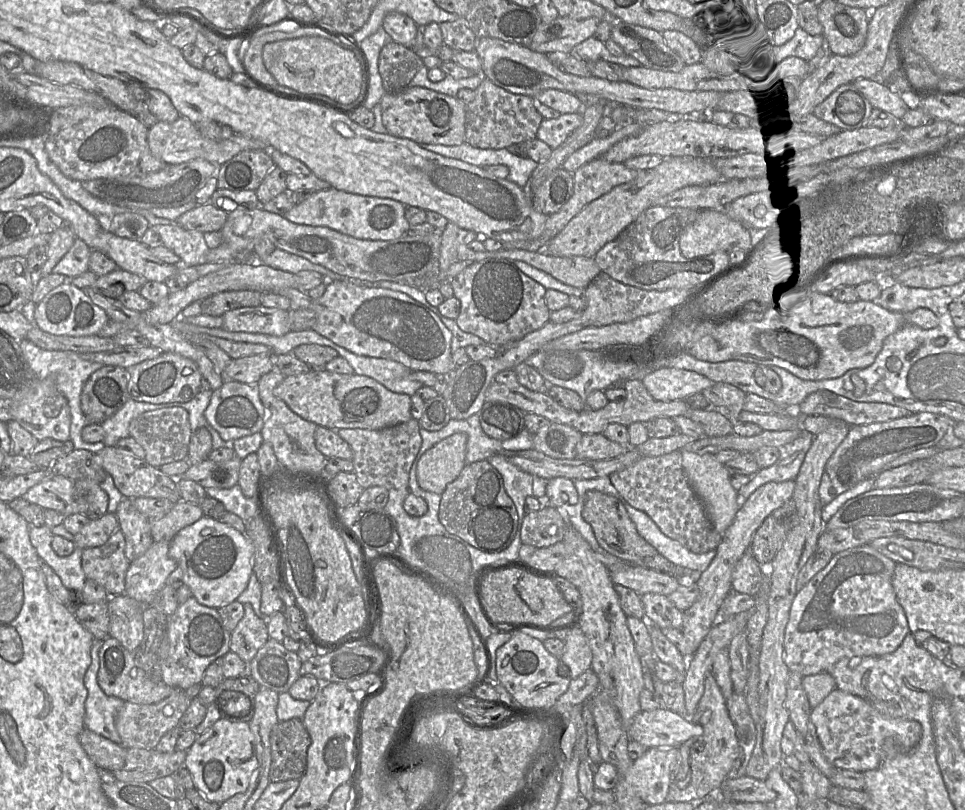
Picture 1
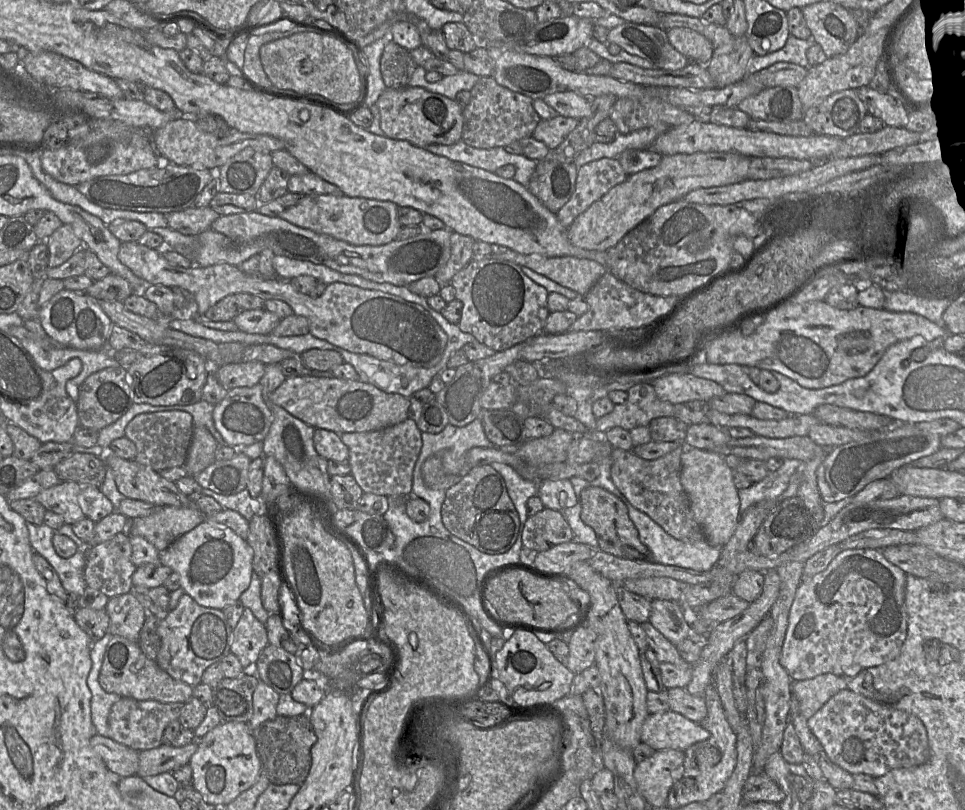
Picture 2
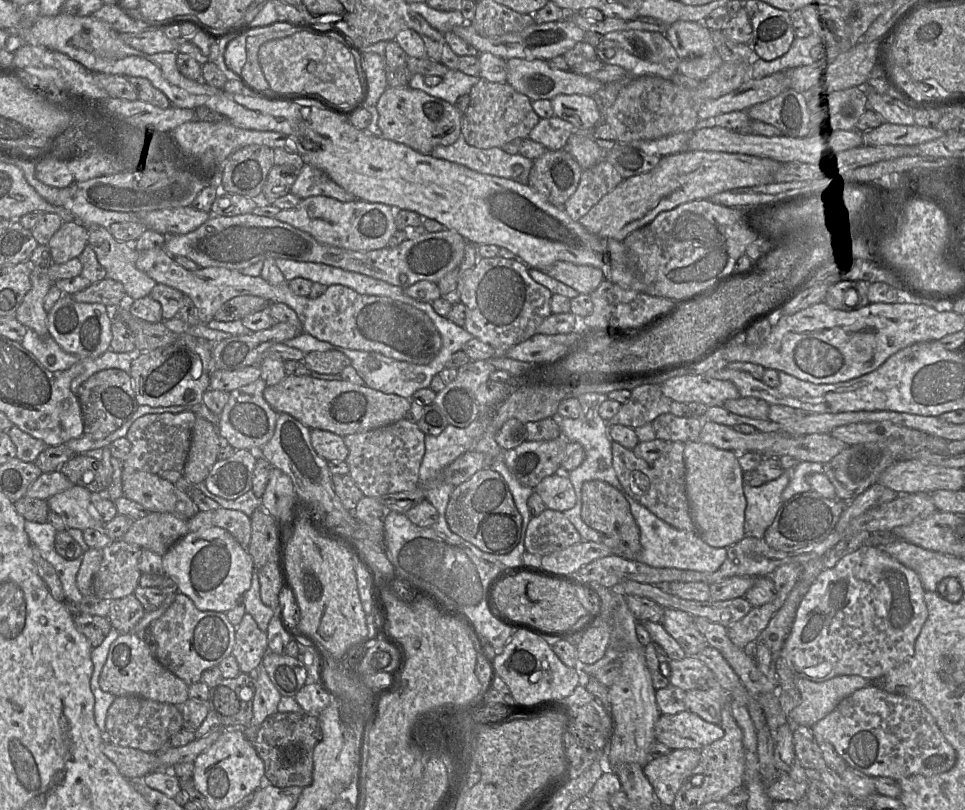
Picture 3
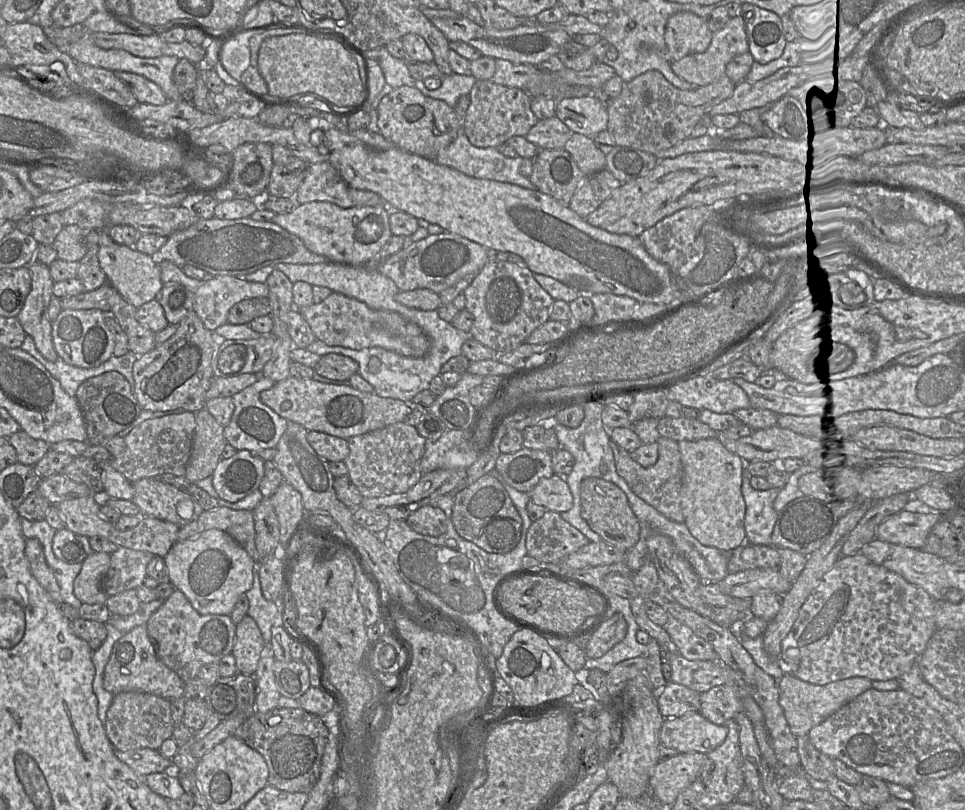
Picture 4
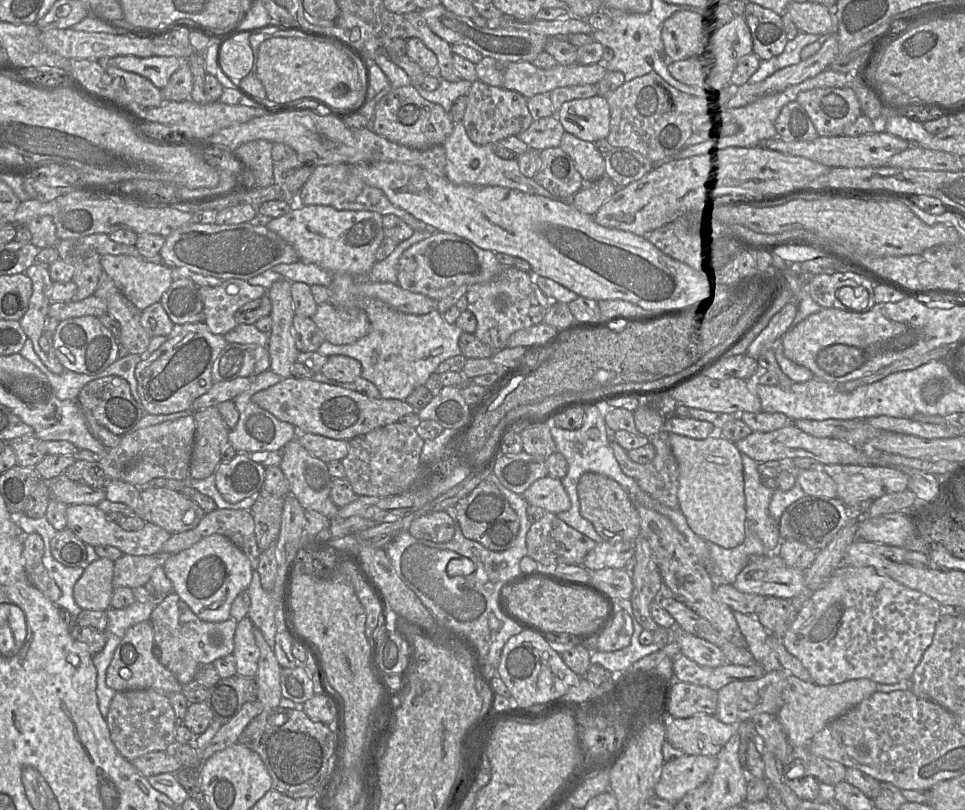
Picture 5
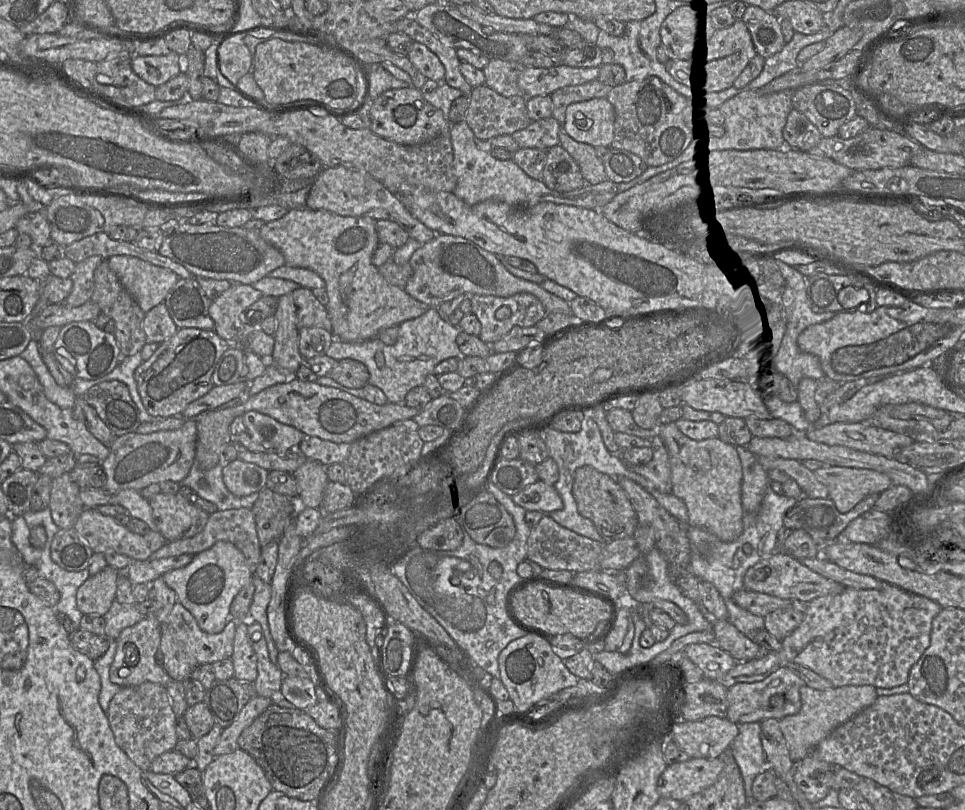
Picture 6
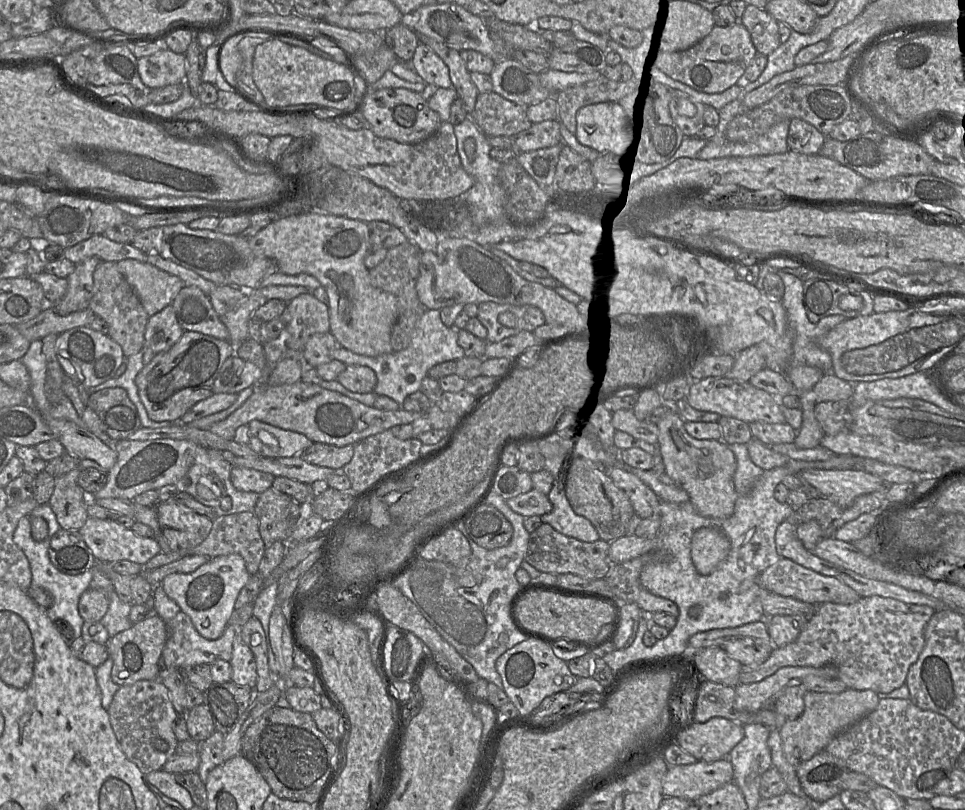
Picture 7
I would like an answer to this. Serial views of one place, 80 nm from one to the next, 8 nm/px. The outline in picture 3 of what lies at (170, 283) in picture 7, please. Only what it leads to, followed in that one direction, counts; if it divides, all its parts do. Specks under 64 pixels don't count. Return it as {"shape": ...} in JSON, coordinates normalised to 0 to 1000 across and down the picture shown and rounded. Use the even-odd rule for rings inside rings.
{"shape":[[[103,278],[91,279],[91,301],[98,310],[111,342],[127,352],[132,372],[154,365],[163,349],[142,332],[144,310],[137,301],[120,296],[111,281]]]}

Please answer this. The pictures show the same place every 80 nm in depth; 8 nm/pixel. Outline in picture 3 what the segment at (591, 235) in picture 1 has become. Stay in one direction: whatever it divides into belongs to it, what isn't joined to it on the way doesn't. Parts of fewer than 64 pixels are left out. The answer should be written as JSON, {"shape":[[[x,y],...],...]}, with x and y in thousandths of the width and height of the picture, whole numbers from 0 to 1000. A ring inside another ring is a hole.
{"shape":[[[711,186],[686,193],[675,211],[647,221],[599,274],[613,289],[646,298],[654,286],[676,274],[683,263],[706,252],[734,246],[744,238],[802,226],[809,204],[797,195],[738,186]]]}

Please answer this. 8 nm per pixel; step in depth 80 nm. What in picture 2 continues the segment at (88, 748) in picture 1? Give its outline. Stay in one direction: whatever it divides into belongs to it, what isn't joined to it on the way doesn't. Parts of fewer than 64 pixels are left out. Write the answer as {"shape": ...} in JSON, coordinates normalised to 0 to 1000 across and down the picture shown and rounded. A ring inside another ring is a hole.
{"shape":[[[103,906],[93,912],[95,923],[111,948],[125,959],[141,957],[144,948],[144,927]]]}

